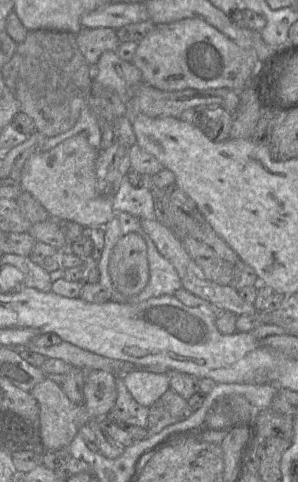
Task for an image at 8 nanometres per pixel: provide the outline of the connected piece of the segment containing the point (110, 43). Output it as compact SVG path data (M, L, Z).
M84 28L77 34L78 47L89 65L96 66L105 51L116 51L121 42L113 28Z

